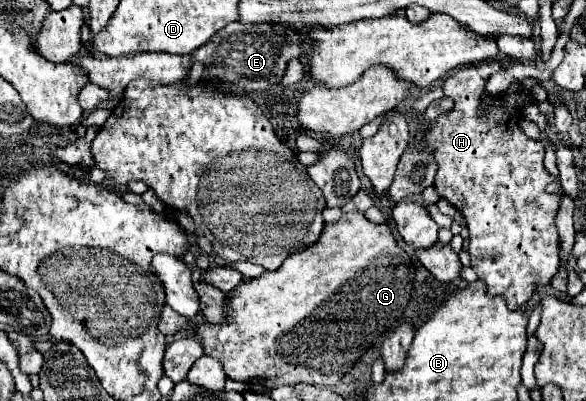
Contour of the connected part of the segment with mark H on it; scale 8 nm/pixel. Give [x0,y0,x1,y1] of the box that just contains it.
[426,64,560,310]

